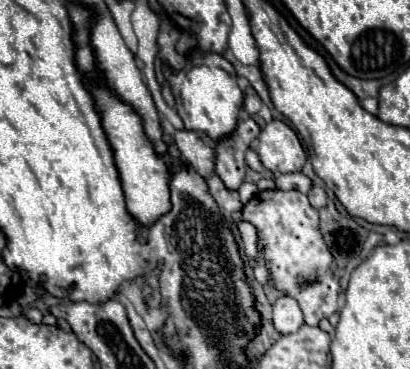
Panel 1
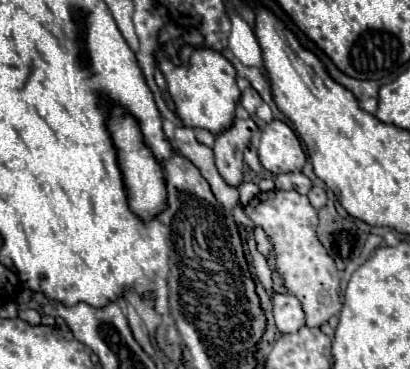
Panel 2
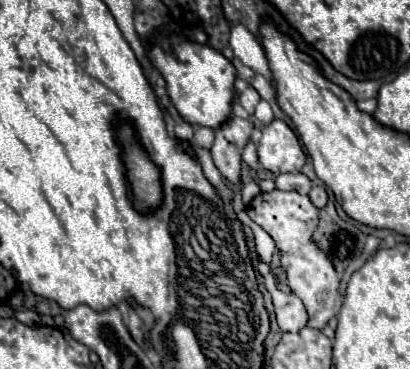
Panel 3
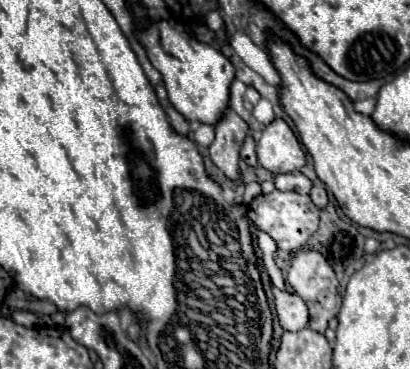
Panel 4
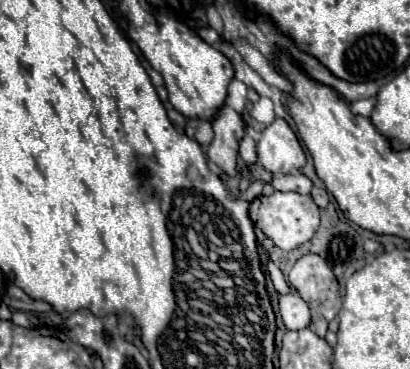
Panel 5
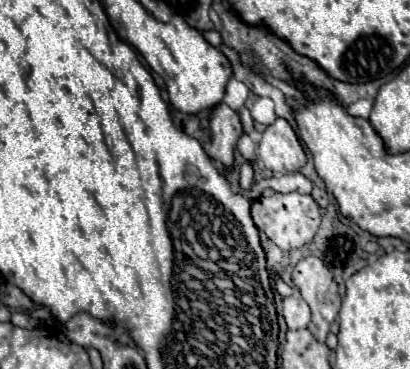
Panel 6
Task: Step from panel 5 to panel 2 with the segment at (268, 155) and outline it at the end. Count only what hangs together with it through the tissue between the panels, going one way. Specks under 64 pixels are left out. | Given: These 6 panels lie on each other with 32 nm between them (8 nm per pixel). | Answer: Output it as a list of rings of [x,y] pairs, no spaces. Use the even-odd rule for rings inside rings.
[[[272,120],[266,124],[260,136],[258,156],[262,166],[272,174],[302,170],[306,162],[306,154],[300,146],[298,136],[282,120]]]

